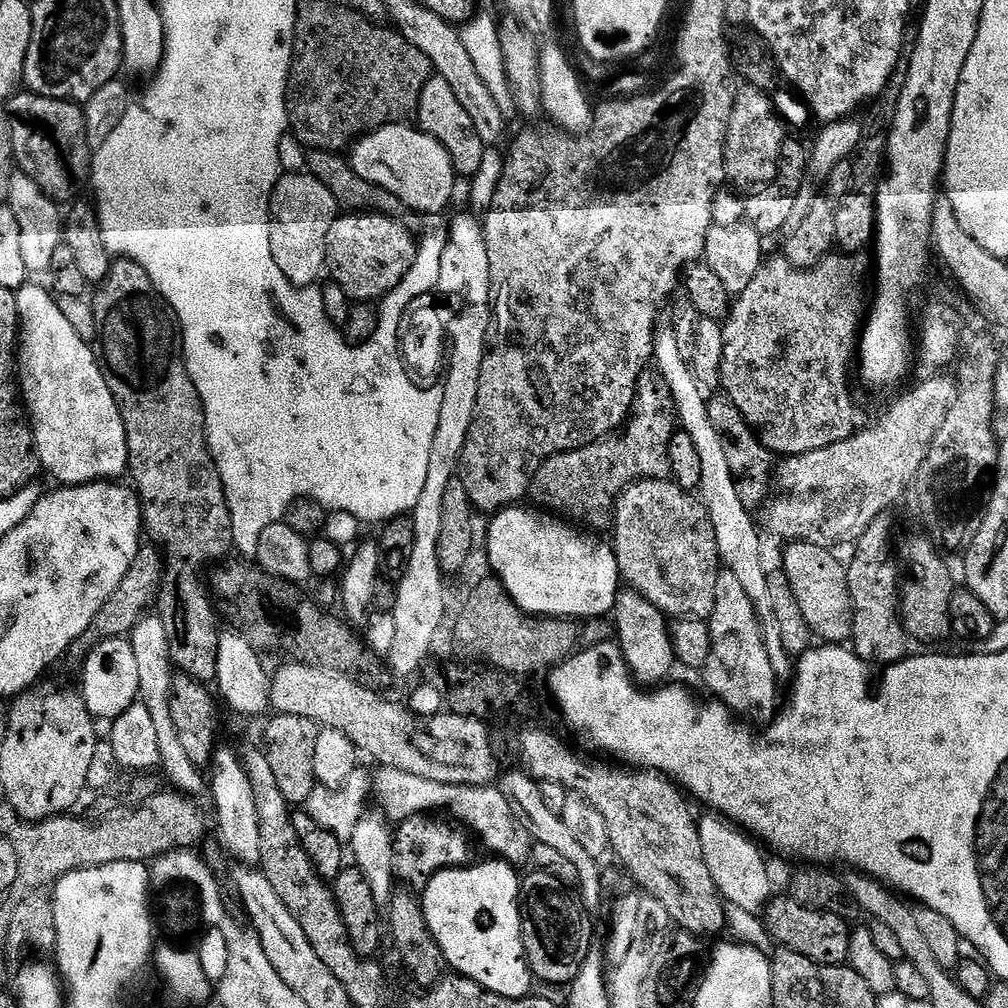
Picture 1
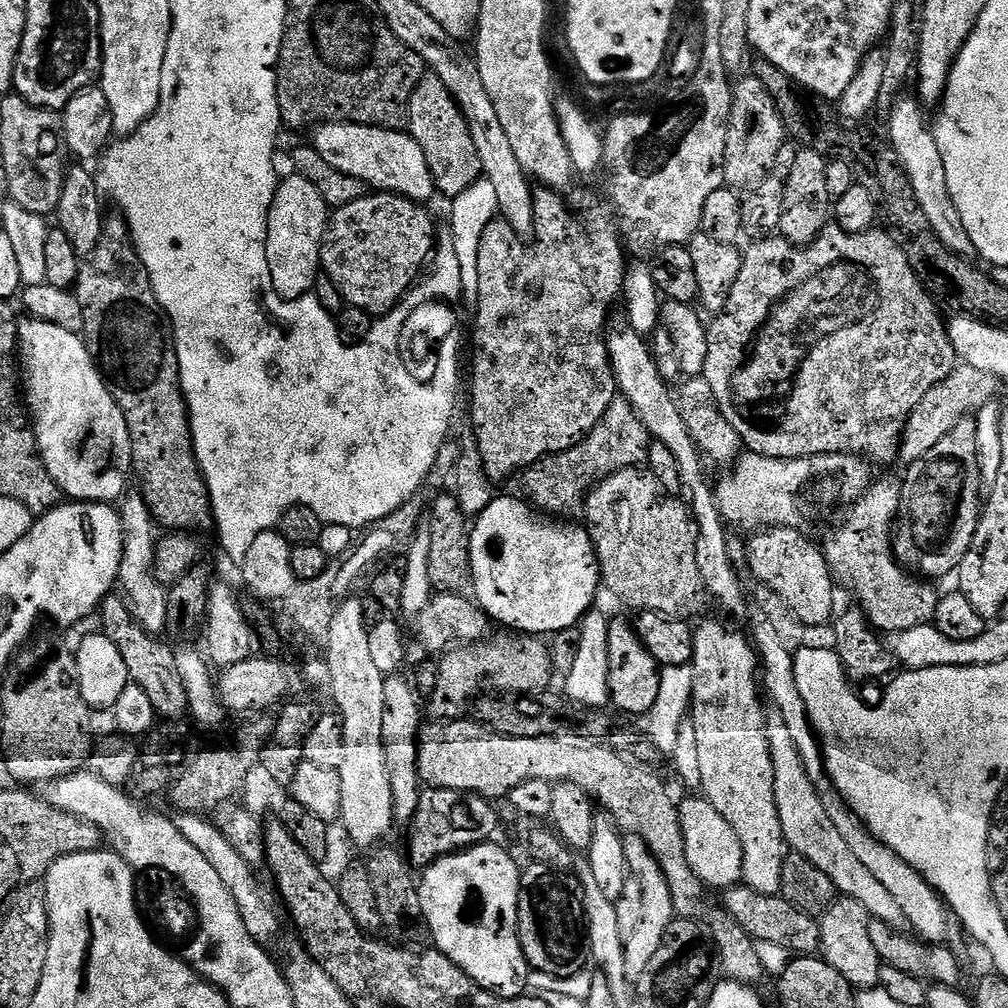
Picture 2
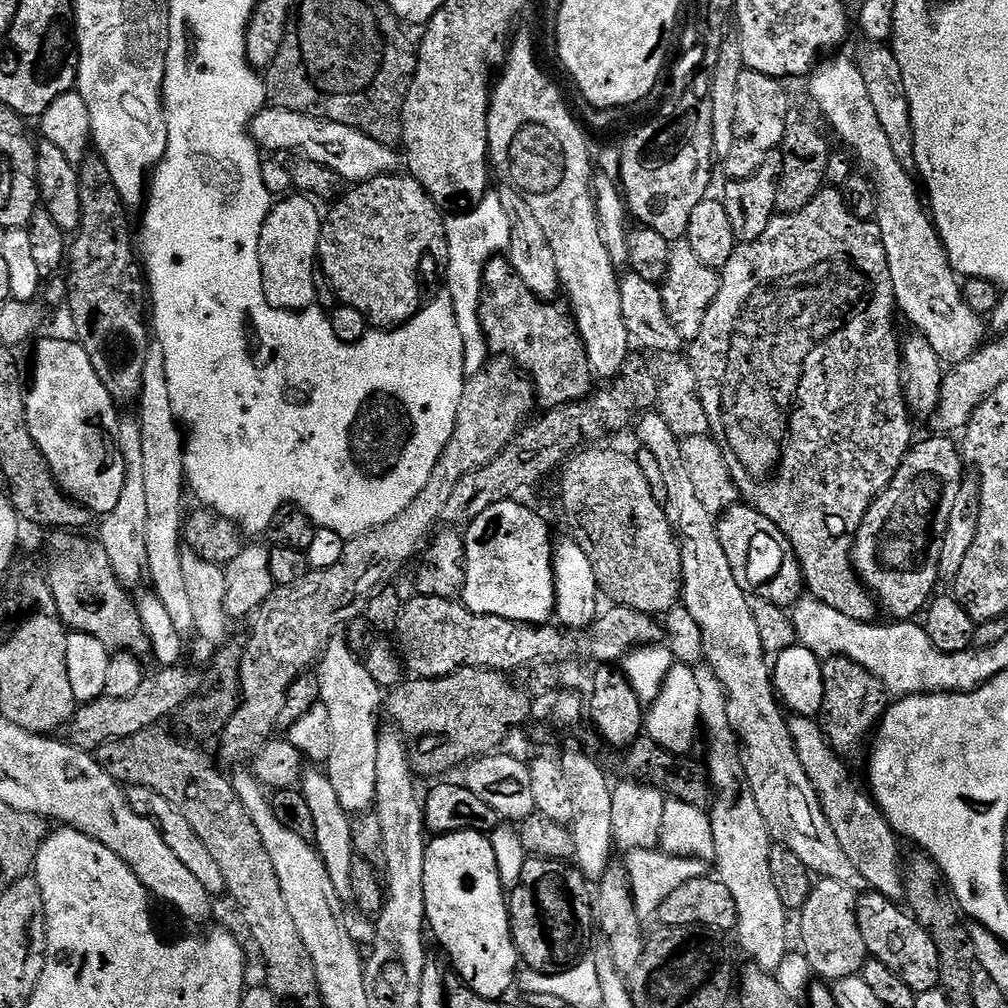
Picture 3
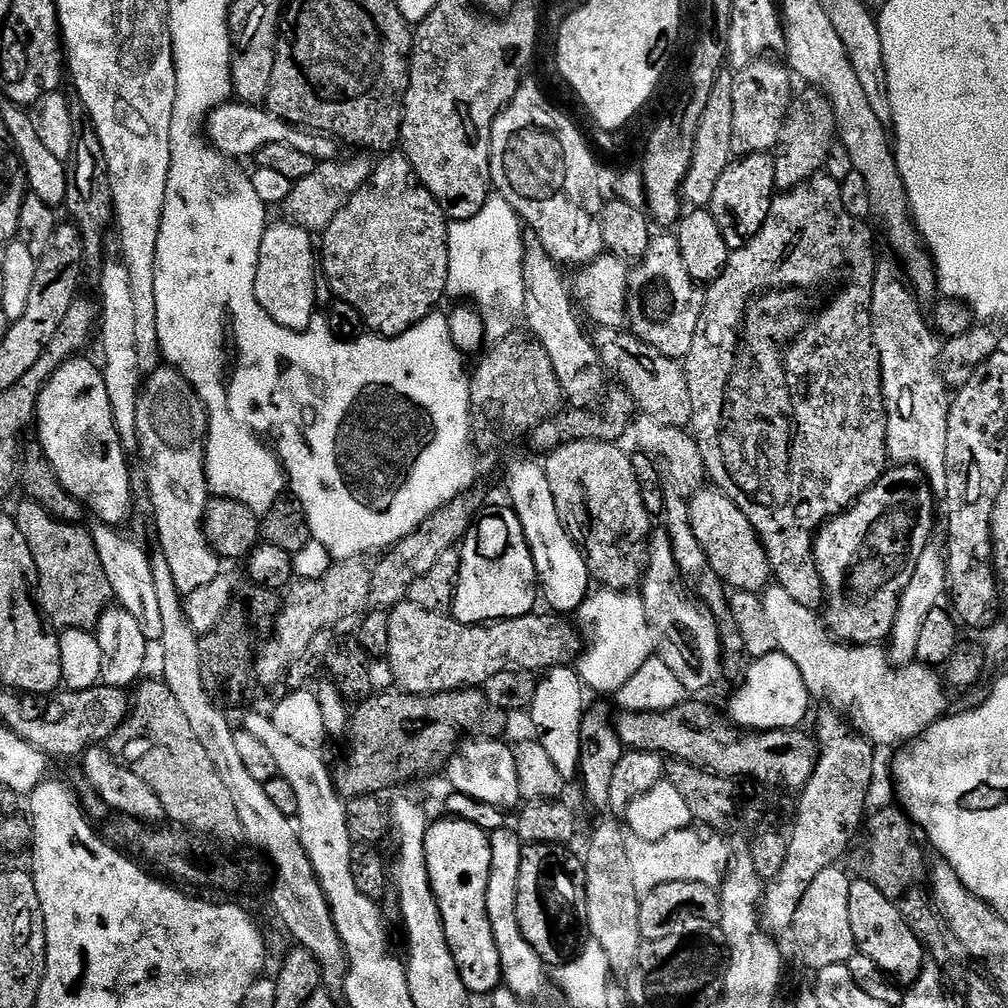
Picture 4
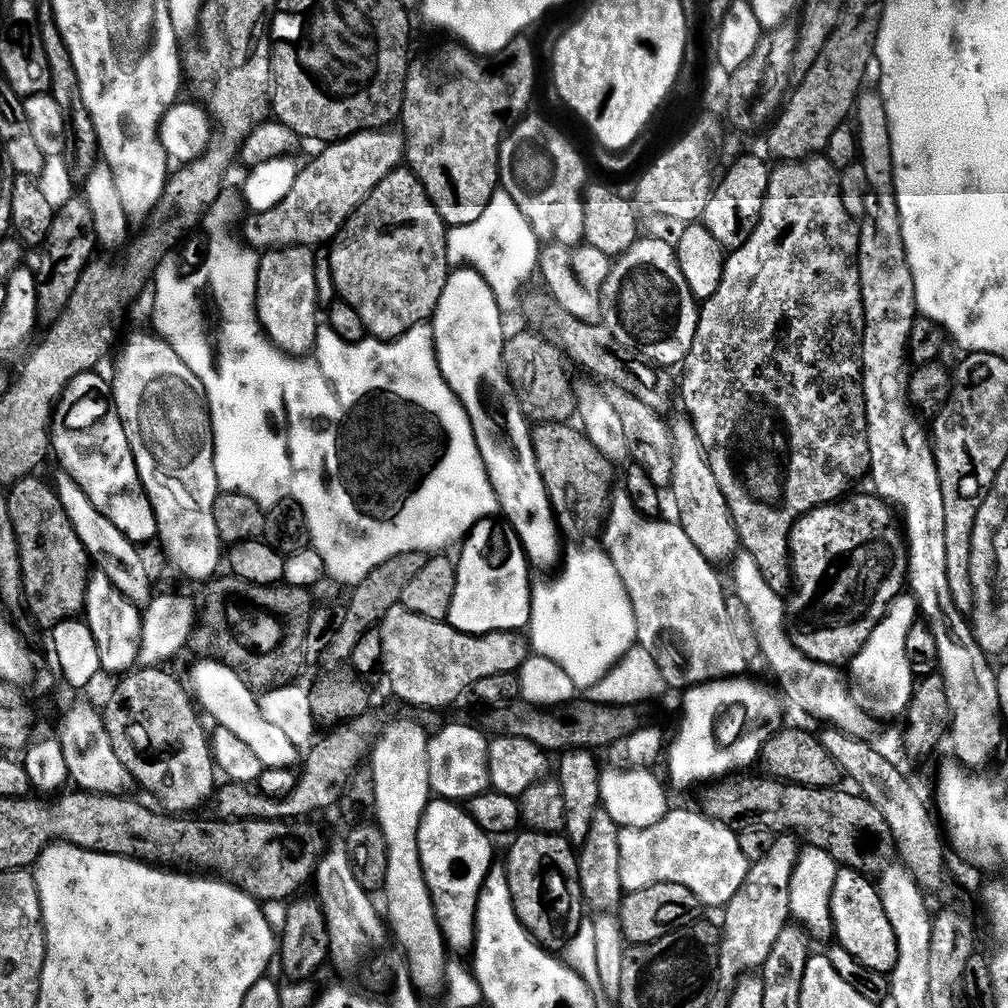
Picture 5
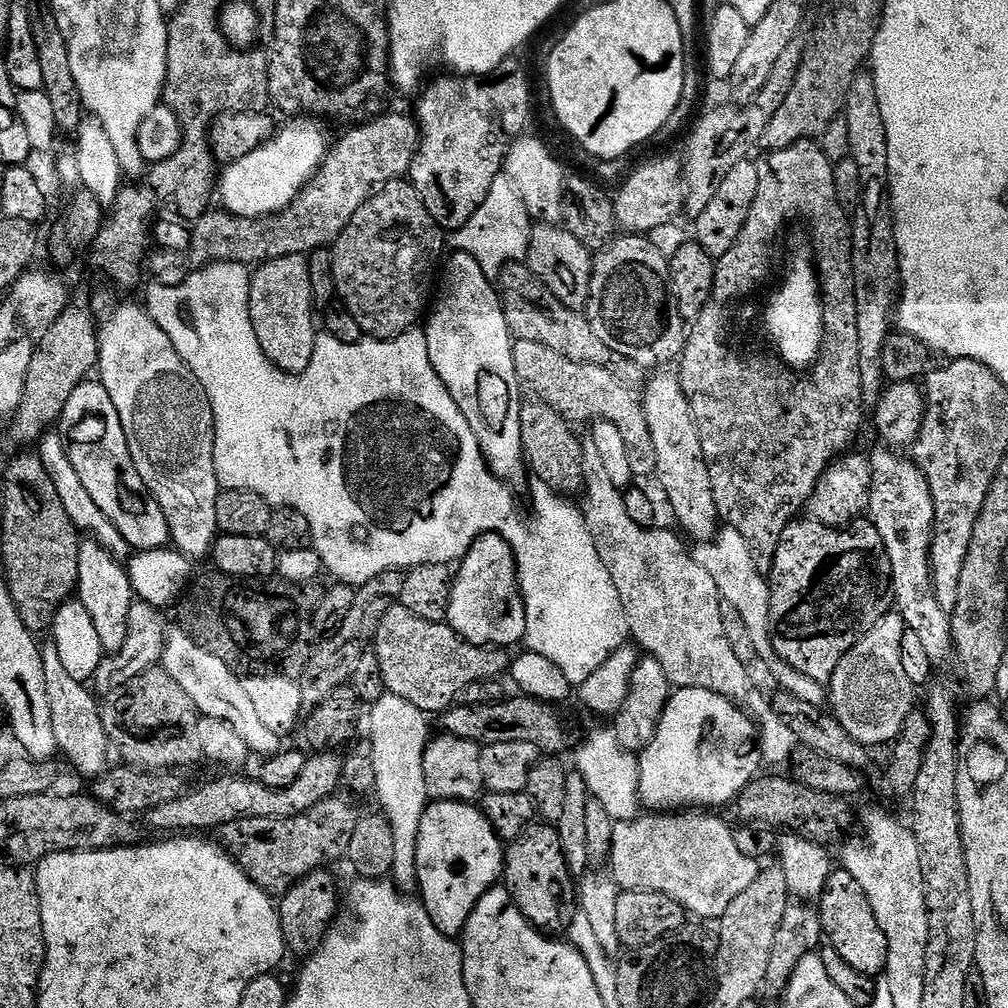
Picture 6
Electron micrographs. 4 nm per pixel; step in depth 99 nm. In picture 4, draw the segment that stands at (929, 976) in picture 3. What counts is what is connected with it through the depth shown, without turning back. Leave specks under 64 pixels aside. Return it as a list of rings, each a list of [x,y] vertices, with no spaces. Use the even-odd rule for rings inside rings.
[[[868,878],[852,880],[850,886],[850,930],[854,930],[857,953],[865,955],[885,975],[904,986],[918,979],[924,971],[926,951],[916,932],[907,924],[898,906],[886,898],[885,890],[871,883]]]

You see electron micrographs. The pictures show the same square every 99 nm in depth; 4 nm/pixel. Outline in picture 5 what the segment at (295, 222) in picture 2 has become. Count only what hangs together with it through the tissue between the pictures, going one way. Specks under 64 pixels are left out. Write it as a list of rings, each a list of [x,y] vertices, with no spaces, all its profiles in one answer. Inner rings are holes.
[[[273,248],[260,256],[258,278],[254,282],[256,313],[265,336],[289,354],[308,354],[316,346],[318,282],[316,252],[311,248]]]

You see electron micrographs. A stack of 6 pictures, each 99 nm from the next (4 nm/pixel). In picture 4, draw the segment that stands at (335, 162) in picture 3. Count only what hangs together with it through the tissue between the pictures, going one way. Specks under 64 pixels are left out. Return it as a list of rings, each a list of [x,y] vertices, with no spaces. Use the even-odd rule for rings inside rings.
[[[243,102],[221,104],[213,112],[209,112],[206,117],[206,136],[213,148],[217,148],[229,158],[252,158],[262,150],[262,146],[271,144],[285,144],[294,150],[302,150],[302,154],[317,162],[333,159],[334,156],[333,137],[315,130],[297,128],[296,125],[288,124],[263,107]]]

